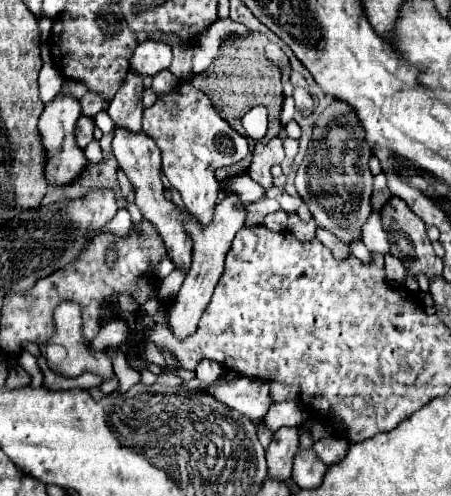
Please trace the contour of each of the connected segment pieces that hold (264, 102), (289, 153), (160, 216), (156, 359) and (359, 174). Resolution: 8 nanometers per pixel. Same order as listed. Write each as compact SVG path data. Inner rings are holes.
M252 32L248 38L236 38L236 40L226 40L224 42L224 52L220 54L220 62L216 70L206 72L206 74L196 74L192 78L194 86L204 90L218 114L228 120L232 128L240 132L240 118L254 106L264 106L268 110L268 136L274 138L280 130L280 110L284 102L282 94L282 84L280 84L280 72L270 66L270 62L264 58L264 48L268 44L268 38L260 32Z
M282 127L278 135L282 138L284 142L284 151L286 157L290 160L294 160L294 158L296 158L296 154L298 154L298 140L287 137L284 127Z
M114 128L114 142L112 142L112 152L120 164L120 168L124 170L124 174L130 178L130 182L134 184L136 190L136 206L140 208L142 216L146 220L150 220L156 230L160 232L166 248L168 248L168 256L176 262L178 268L190 266L190 258L192 258L192 240L188 238L188 234L182 228L182 220L178 218L178 208L174 206L174 202L164 198L164 186L160 180L160 172L162 172L162 152L158 150L156 142L148 136L148 134L130 134L130 130L122 130L122 128Z
M147 343L144 349L146 359L156 365L165 366L165 360L162 353L153 343Z
M332 102L316 120L312 146L308 146L306 158L296 174L296 190L308 204L318 226L328 228L342 242L360 238L370 252L386 254L390 250L388 236L380 226L380 216L374 212L370 216L370 196L372 196L372 172L368 170L370 146L364 140L362 124L358 122L354 110L344 102Z

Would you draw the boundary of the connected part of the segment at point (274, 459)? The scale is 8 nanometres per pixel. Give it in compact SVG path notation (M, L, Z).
M282 428L272 434L272 442L266 450L268 476L272 480L286 480L292 472L292 458L298 452L300 436L298 428Z

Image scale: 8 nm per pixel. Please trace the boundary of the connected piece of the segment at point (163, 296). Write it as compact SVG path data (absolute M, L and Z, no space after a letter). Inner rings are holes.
M175 269L166 276L160 282L160 288L158 289L158 297L160 300L169 302L175 300L187 273L188 271L186 270Z

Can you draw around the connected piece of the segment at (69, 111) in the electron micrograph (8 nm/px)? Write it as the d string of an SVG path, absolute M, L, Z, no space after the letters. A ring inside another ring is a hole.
M58 94L52 102L48 102L44 106L44 112L40 116L40 134L42 134L42 142L46 146L46 178L56 182L56 184L66 184L70 180L74 180L82 168L88 164L82 148L76 146L76 140L74 140L74 128L76 128L76 122L78 118L82 116L82 106L80 102L74 98L74 96L62 96Z

